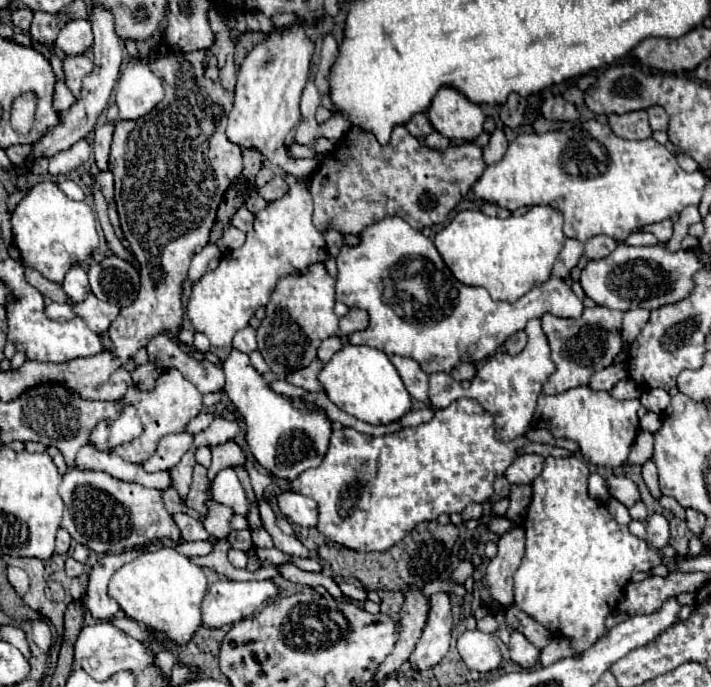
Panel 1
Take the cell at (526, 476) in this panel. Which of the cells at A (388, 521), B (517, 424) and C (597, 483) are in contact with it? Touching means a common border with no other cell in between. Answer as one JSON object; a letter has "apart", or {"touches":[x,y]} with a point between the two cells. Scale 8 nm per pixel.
{"A":{"touches":[509,465]},"B":"apart","C":"apart"}

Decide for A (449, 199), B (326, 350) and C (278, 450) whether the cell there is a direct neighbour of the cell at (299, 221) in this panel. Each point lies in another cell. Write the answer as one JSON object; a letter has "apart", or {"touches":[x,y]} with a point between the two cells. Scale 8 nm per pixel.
{"A":{"touches":[313,210]},"B":"apart","C":{"touches":[228,355]}}

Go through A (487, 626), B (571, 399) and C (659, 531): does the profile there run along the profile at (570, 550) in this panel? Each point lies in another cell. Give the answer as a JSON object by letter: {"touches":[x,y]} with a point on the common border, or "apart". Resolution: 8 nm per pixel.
{"A":"apart","B":{"touches":[585,460]},"C":{"touches":[651,547]}}

